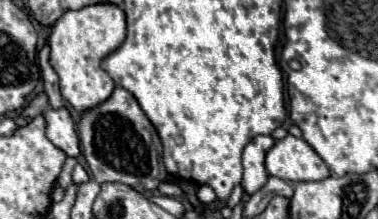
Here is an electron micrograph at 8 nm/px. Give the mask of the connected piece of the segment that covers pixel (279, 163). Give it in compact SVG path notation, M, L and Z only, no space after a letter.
M291 134L273 144L265 156L265 168L271 176L287 182L323 180L331 174L319 154L303 138Z

